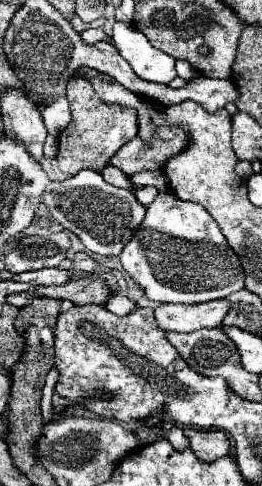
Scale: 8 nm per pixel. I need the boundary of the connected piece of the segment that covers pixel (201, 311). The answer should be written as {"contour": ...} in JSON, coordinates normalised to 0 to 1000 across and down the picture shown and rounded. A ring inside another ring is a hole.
{"contour":[[[863,613],[779,626],[611,626],[611,634],[595,634],[595,658],[626,679],[740,683],[847,671],[870,638],[878,621]]]}

